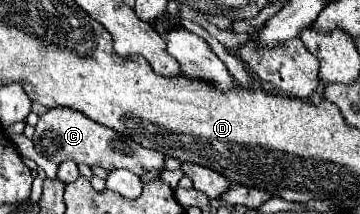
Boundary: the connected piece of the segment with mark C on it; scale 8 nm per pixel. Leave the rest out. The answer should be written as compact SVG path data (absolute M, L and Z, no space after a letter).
M62 106L50 108L46 114L40 116L32 142L42 156L58 164L66 160L74 160L76 164L102 166L106 170L126 168L136 176L142 176L144 172L150 172L150 170L158 170L158 172L164 170L164 160L166 160L162 152L142 148L132 138L124 138L120 132L106 128L72 108L62 108Z

